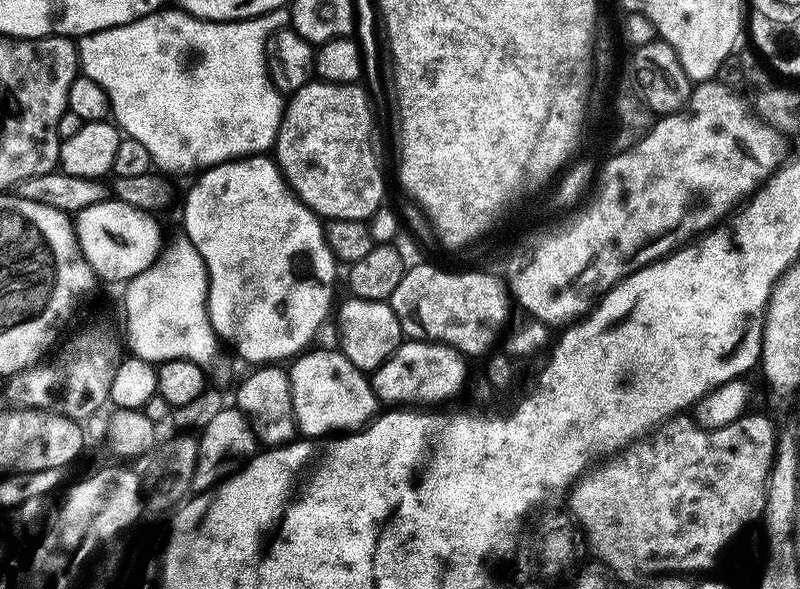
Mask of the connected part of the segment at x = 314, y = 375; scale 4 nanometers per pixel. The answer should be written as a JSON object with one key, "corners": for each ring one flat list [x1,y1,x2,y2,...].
{"corners":[[339,350,312,351,305,351,295,357,288,372,292,387,292,409,299,431,303,435,305,432,308,438,324,438,329,434,352,434,363,429,378,412,376,391,372,389,371,379]]}

